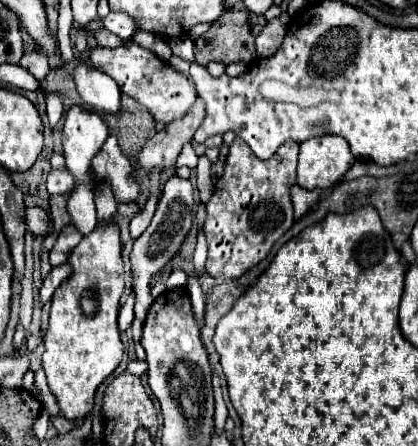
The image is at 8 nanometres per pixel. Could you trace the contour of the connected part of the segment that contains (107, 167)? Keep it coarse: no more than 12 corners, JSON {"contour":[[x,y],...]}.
{"contour":[[113,135],[93,157],[93,175],[109,181],[117,201],[133,201],[139,183]]}

